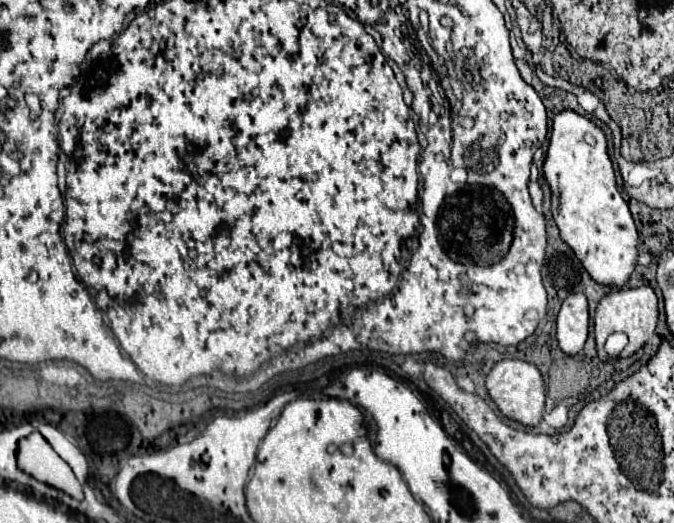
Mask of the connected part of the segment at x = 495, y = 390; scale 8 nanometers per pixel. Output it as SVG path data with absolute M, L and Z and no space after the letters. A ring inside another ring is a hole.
M502 359L492 371L486 375L486 389L492 401L498 405L502 415L522 423L522 425L538 425L544 413L544 379L540 369L534 363L522 359Z

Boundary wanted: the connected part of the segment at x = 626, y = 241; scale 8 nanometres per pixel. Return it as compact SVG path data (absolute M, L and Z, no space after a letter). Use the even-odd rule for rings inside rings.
M564 109L562 113L558 113L554 117L554 129L550 135L550 145L544 161L544 177L552 191L552 217L560 229L560 237L574 249L576 257L582 261L584 269L592 275L594 281L614 287L624 285L636 267L638 231L628 209L628 203L618 191L616 171L608 155L608 141L604 131L572 109Z

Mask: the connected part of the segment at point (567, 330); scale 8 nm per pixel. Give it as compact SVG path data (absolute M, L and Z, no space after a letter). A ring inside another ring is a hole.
M582 293L568 295L558 311L558 345L566 355L576 355L588 337L588 299Z

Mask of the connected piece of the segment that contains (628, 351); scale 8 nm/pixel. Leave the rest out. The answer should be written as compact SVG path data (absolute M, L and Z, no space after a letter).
M650 285L634 287L634 289L616 289L608 295L604 295L596 307L594 315L594 333L596 333L596 349L602 359L606 359L604 343L610 333L626 333L628 335L628 347L622 351L622 357L628 357L636 353L654 333L658 323L658 299Z

